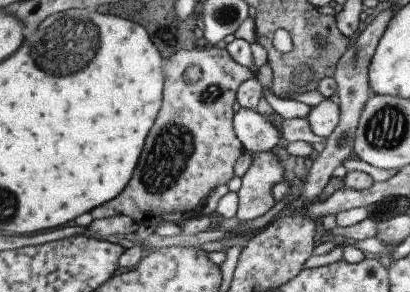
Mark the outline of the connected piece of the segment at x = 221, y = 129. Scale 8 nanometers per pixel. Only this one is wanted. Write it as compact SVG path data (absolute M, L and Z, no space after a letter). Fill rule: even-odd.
M215 47L177 50L165 60L162 73L163 102L131 178L117 196L89 211L93 219L123 215L138 226L166 221L180 224L199 216L203 198L234 176L233 164L243 148L233 132L233 102L238 86L255 74L231 60L227 50ZM189 66L199 66L201 70L195 84L183 82L183 72Z

